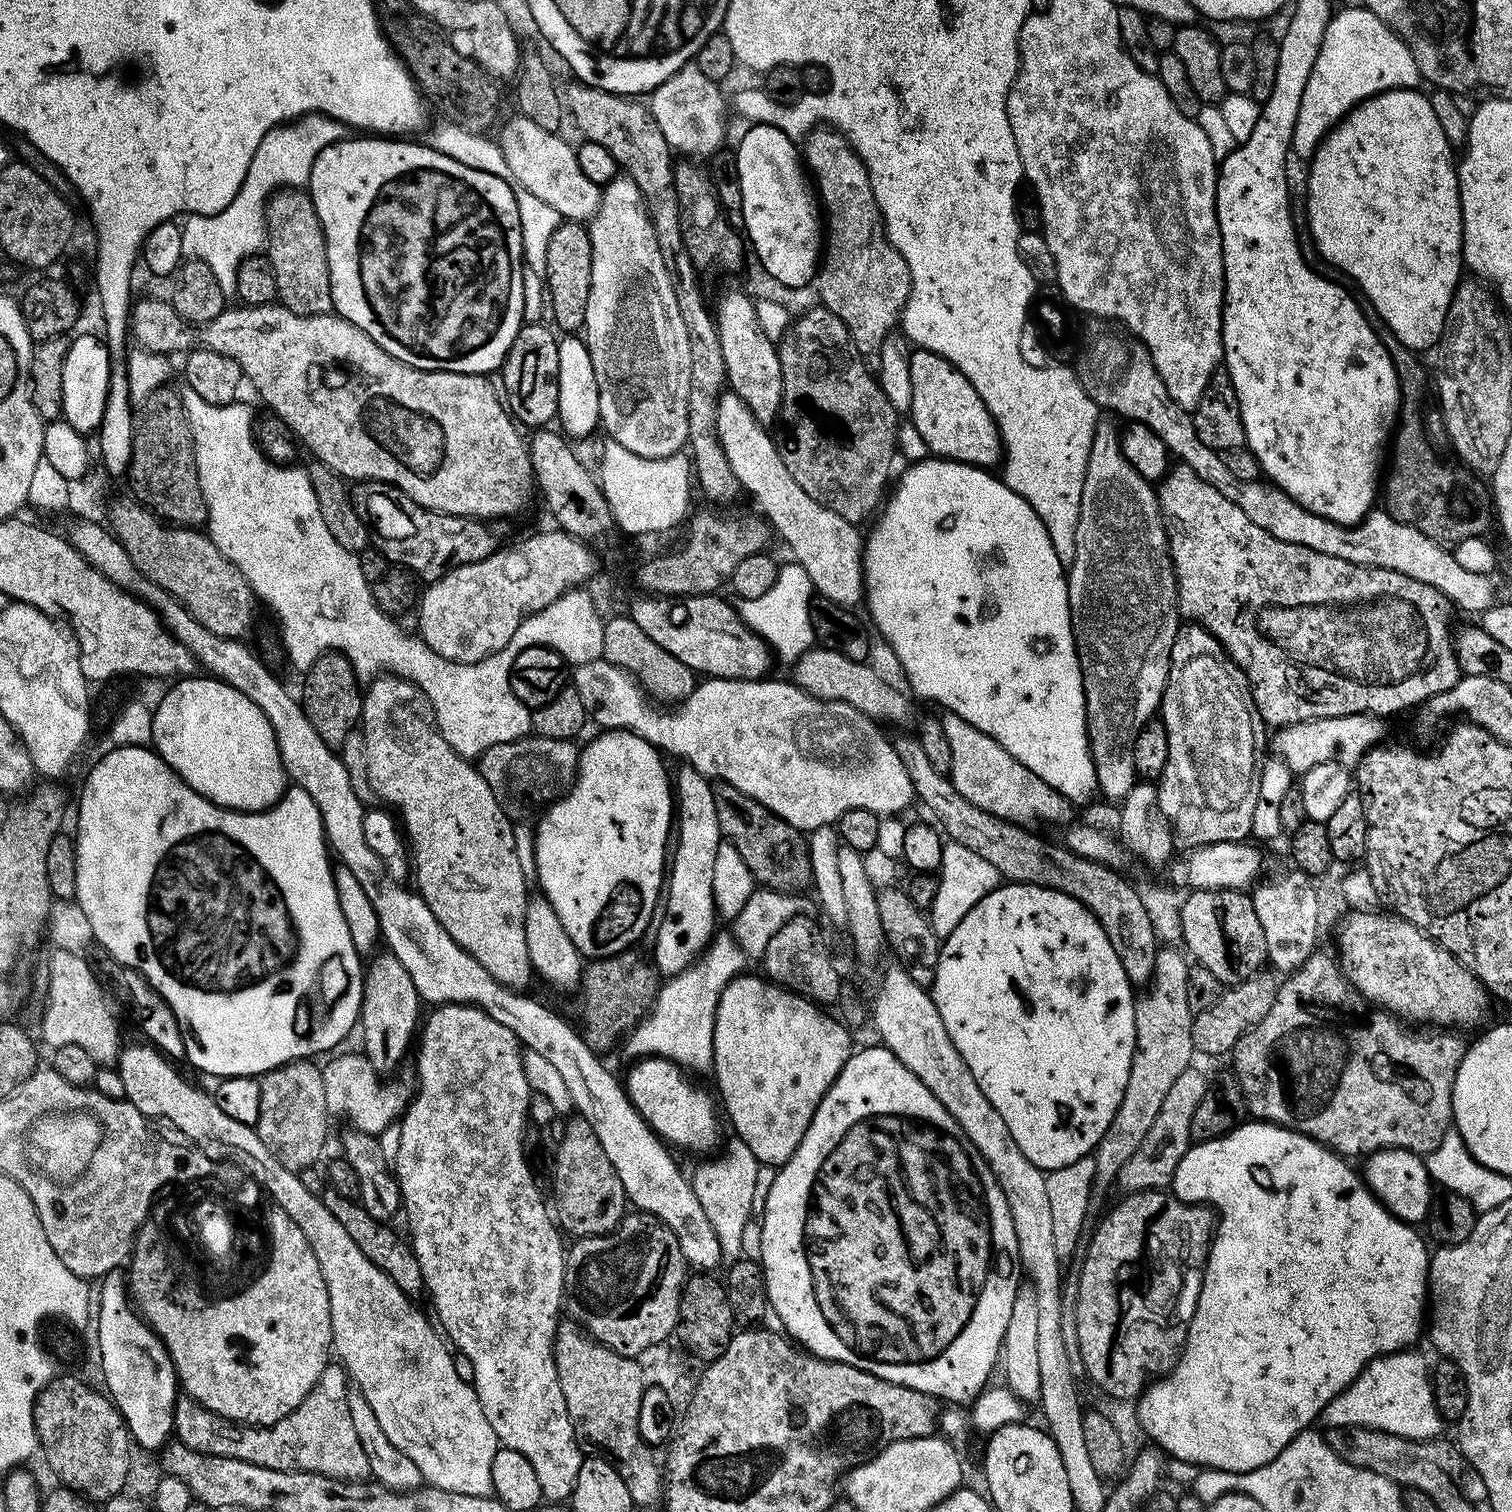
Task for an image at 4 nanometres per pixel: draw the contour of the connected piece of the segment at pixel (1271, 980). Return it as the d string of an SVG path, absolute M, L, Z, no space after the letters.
M1261 970L1253 976L1245 977L1237 984L1225 989L1219 998L1216 1008L1195 1015L1191 1026L1193 1047L1200 1053L1210 1056L1227 1055L1235 1048L1237 1041L1258 1024L1270 1012L1270 1007L1276 1001L1279 988L1277 977L1266 970Z

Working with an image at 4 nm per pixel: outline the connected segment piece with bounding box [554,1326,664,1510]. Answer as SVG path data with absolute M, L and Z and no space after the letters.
M579 1326L575 1327L574 1330L574 1336L564 1336L564 1334L557 1335L556 1346L554 1348L554 1366L558 1370L558 1386L562 1386L562 1395L566 1400L566 1410L569 1411L569 1416L572 1419L573 1429L576 1431L576 1438L589 1453L606 1459L612 1464L614 1470L618 1472L619 1477L625 1482L626 1489L629 1490L630 1498L633 1500L637 1509L641 1510L641 1508L656 1507L659 1509L664 1503L664 1472L662 1471L661 1465L659 1468L659 1466L656 1465L655 1458L652 1457L652 1454L654 1454L653 1449L649 1447L649 1444L643 1440L642 1434L639 1433L639 1408L642 1406L643 1392L646 1387L644 1369L641 1361L630 1356L618 1354L612 1348L607 1348L605 1344L598 1343L598 1341L592 1339L592 1337Z

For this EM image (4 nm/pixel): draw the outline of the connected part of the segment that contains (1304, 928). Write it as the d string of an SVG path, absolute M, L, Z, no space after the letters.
M1290 868L1290 871L1262 882L1253 889L1251 898L1266 937L1267 961L1273 964L1275 968L1272 968L1277 973L1291 974L1300 968L1306 958L1312 956L1317 947L1319 908L1312 878L1297 868Z

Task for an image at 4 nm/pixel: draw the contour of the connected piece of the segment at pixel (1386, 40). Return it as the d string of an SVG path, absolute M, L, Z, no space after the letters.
M1363 6L1344 8L1331 17L1292 127L1290 148L1295 155L1297 152L1305 158L1311 157L1333 125L1343 120L1352 107L1389 90L1412 86L1416 79L1421 79L1413 49L1404 45L1399 34L1392 31L1396 30Z

